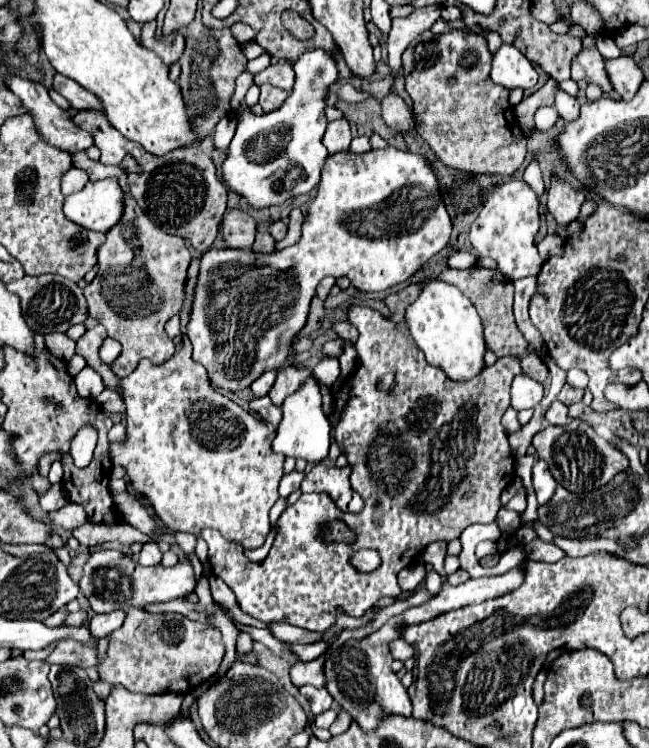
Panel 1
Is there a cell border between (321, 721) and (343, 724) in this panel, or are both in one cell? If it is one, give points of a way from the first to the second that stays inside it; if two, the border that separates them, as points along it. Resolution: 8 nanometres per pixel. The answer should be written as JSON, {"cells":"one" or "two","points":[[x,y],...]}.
{"cells":"two","points":[[329,729],[330,726],[332,726],[332,724],[338,719],[340,708]]}

